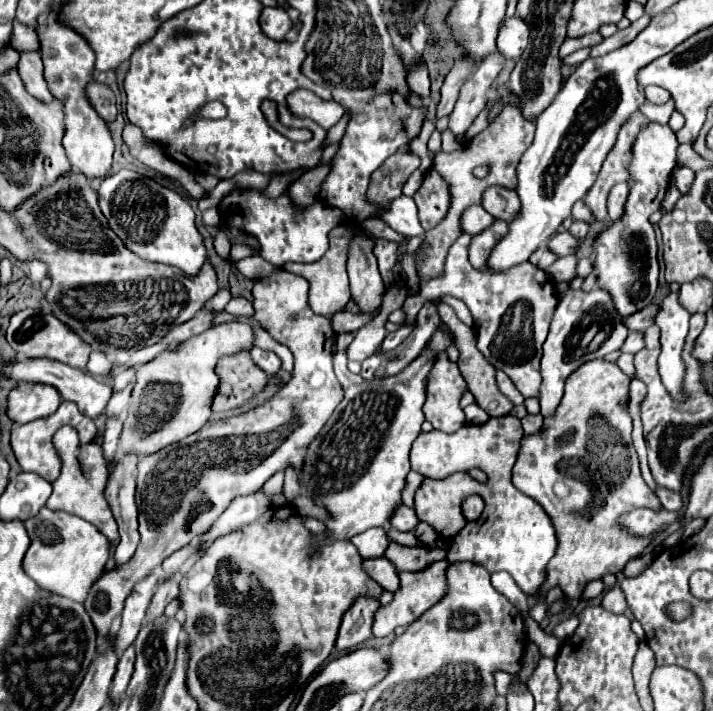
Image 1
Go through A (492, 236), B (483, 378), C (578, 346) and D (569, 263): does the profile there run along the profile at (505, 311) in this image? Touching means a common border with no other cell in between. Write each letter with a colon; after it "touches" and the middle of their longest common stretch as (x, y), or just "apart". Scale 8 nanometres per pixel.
A: touches (469, 257)
B: touches (480, 351)
C: touches (542, 348)
D: touches (548, 276)

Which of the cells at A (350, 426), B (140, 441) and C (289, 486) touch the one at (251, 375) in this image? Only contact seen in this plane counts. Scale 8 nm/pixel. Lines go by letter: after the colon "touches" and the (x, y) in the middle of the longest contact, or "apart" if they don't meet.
A: apart
B: touches (219, 359)
C: apart

